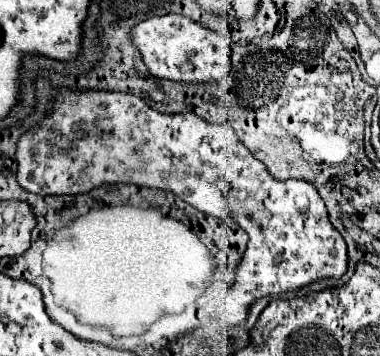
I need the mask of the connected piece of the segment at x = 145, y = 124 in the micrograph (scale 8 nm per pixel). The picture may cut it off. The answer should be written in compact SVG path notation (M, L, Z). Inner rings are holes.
M65 90L41 126L35 126L29 134L21 136L17 164L17 182L33 194L85 194L101 184L123 182L169 190L213 218L227 218L227 214L231 214L231 218L249 234L251 242L239 264L237 282L213 308L213 318L225 326L241 326L247 318L249 304L259 298L293 292L319 278L339 278L347 270L345 240L329 222L325 204L315 186L295 178L275 180L265 164L243 146L229 124L211 124L193 112L161 114L133 94Z

